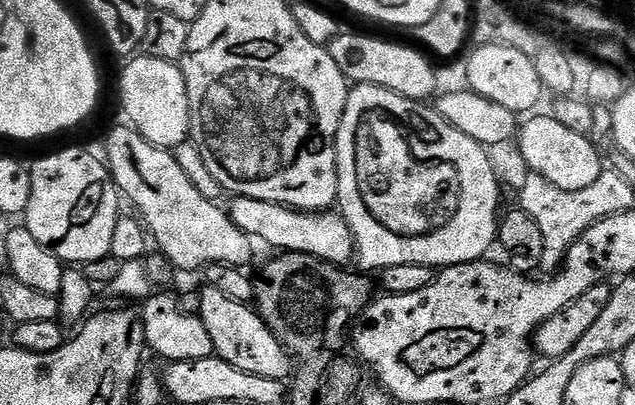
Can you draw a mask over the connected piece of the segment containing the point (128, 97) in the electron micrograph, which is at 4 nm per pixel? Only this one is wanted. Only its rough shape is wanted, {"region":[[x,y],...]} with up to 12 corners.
{"region":[[145,53],[118,87],[134,130],[154,146],[190,139],[181,66]]}

